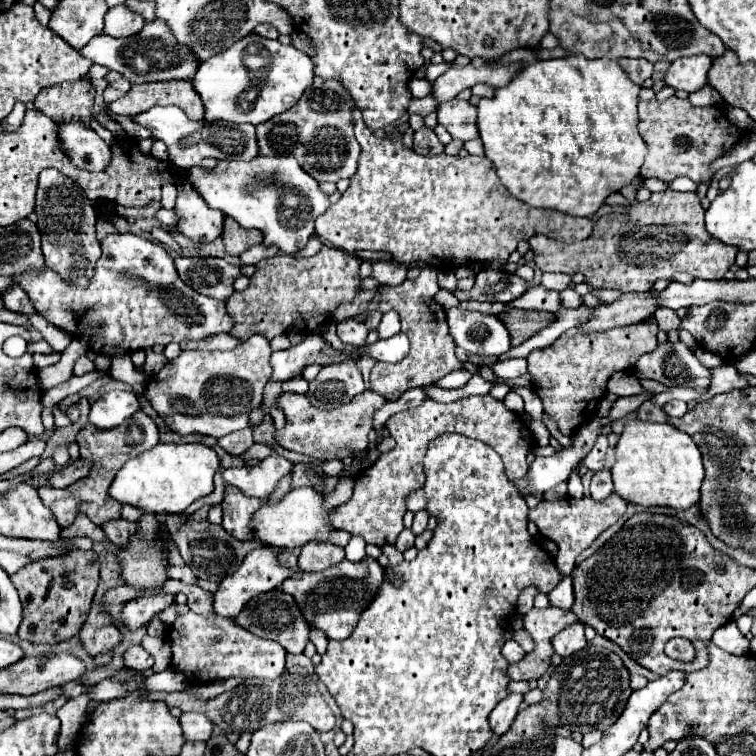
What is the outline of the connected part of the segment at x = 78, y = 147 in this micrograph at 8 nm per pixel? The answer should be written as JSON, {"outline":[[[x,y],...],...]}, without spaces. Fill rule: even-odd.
{"outline":[[[59,124],[63,130],[63,148],[71,156],[75,166],[87,170],[103,170],[111,160],[111,148],[91,130],[83,128],[83,124]]]}

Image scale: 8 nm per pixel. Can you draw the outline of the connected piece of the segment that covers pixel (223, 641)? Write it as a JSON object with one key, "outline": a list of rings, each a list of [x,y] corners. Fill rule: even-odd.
{"outline":[[[193,612],[181,614],[177,616],[175,624],[169,630],[169,640],[171,640],[171,668],[177,672],[183,672],[187,676],[187,680],[191,680],[193,684],[207,684],[213,680],[225,680],[225,678],[267,678],[267,680],[275,680],[283,670],[285,670],[285,650],[279,642],[271,642],[265,638],[259,638],[243,628],[239,628],[237,624],[233,624],[227,618],[215,616],[215,618],[205,618],[205,616],[197,616]]]}

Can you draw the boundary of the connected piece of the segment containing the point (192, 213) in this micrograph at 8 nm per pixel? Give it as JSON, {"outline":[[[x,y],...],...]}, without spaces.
{"outline":[[[195,190],[177,194],[173,210],[177,214],[175,230],[193,242],[211,242],[223,230],[223,212],[207,208],[205,200]]]}

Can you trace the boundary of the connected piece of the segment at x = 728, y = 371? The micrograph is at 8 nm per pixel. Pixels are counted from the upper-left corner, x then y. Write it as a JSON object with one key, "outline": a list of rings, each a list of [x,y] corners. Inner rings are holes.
{"outline":[[[721,364],[711,370],[711,390],[707,392],[705,398],[711,398],[713,394],[729,392],[733,388],[747,388],[747,386],[749,386],[747,380],[743,380],[739,376],[739,372],[735,370],[733,364]]]}

